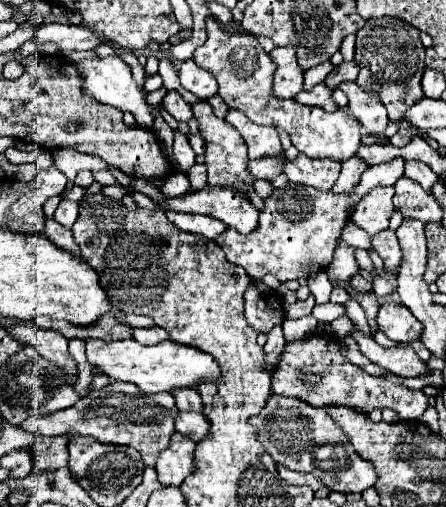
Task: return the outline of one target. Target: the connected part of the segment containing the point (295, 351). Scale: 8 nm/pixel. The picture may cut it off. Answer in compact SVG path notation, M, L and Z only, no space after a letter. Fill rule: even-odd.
M312 335L310 339L298 339L298 341L286 345L284 357L278 363L278 369L272 373L272 393L286 395L286 397L302 397L304 401L308 401L314 407L346 405L346 407L358 409L362 413L370 413L372 409L390 407L404 421L420 419L422 413L428 409L426 395L422 391L412 391L404 385L396 385L396 383L384 381L380 377L368 375L358 365L354 365L342 357L336 337L326 337L326 335ZM302 371L322 373L324 379L318 387L306 387L300 381Z

